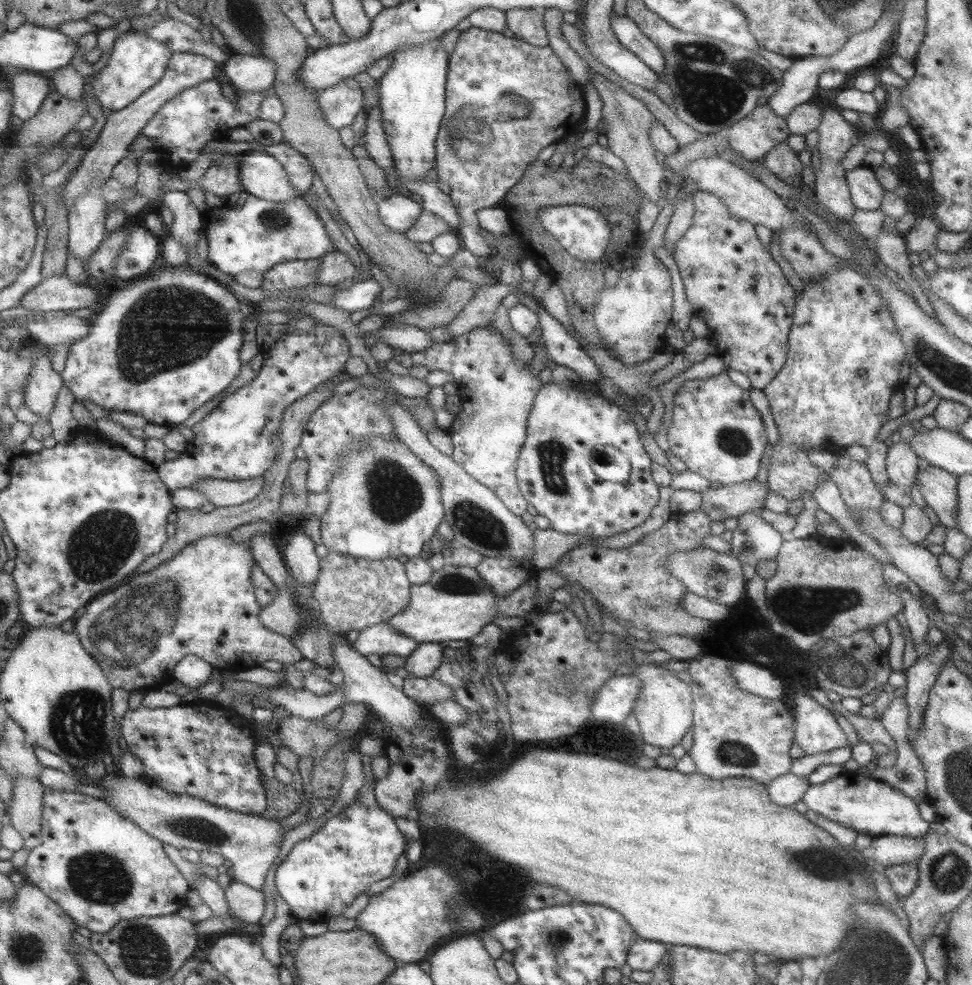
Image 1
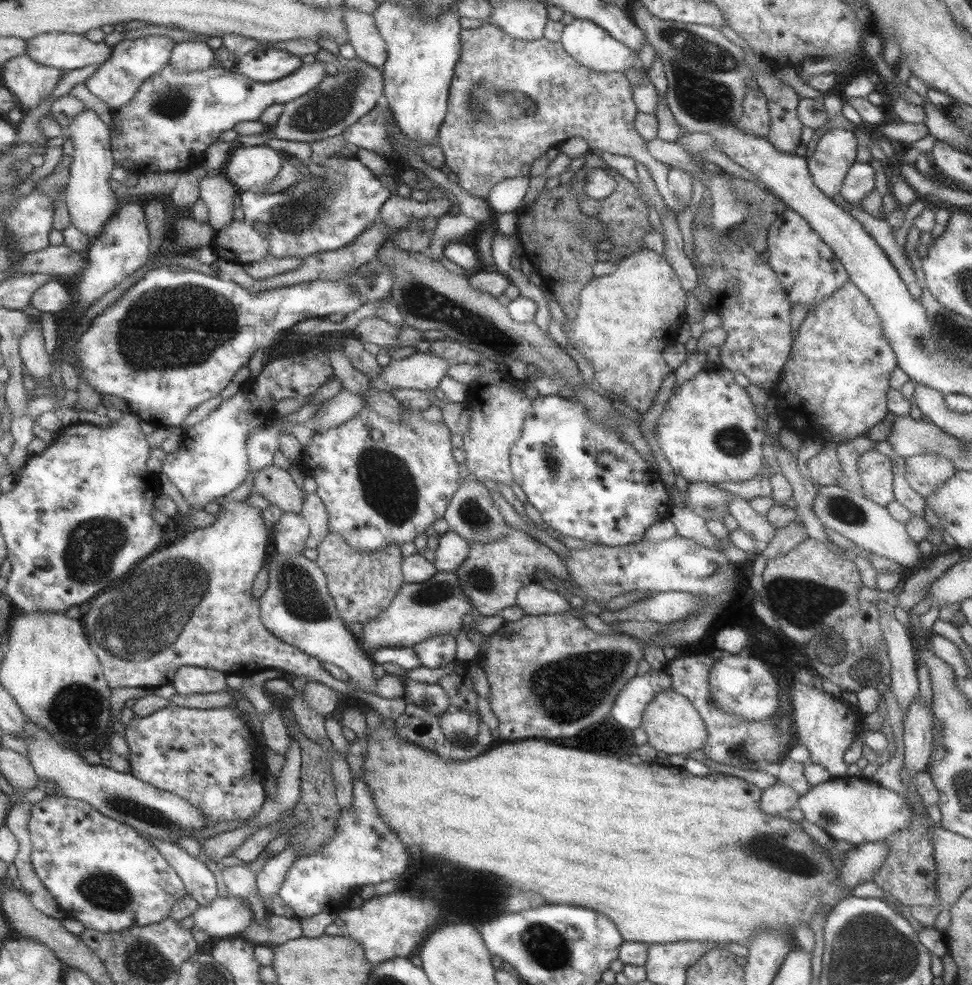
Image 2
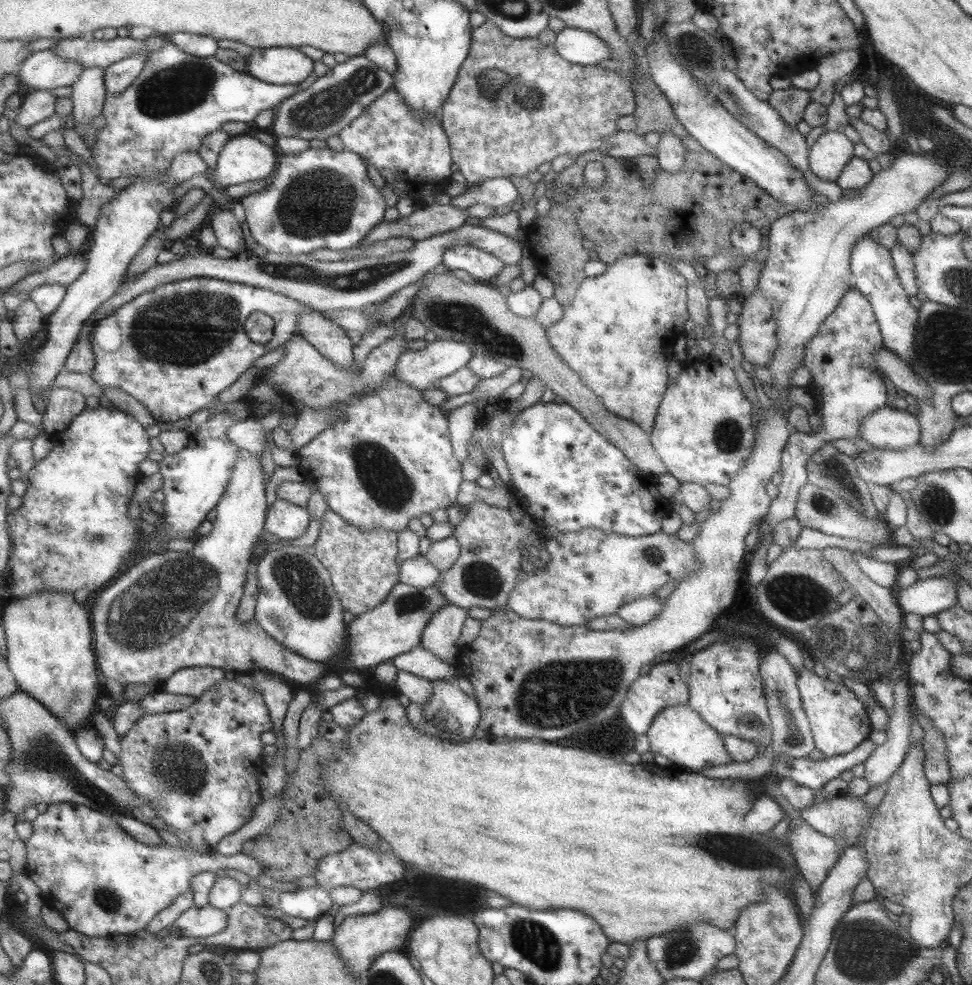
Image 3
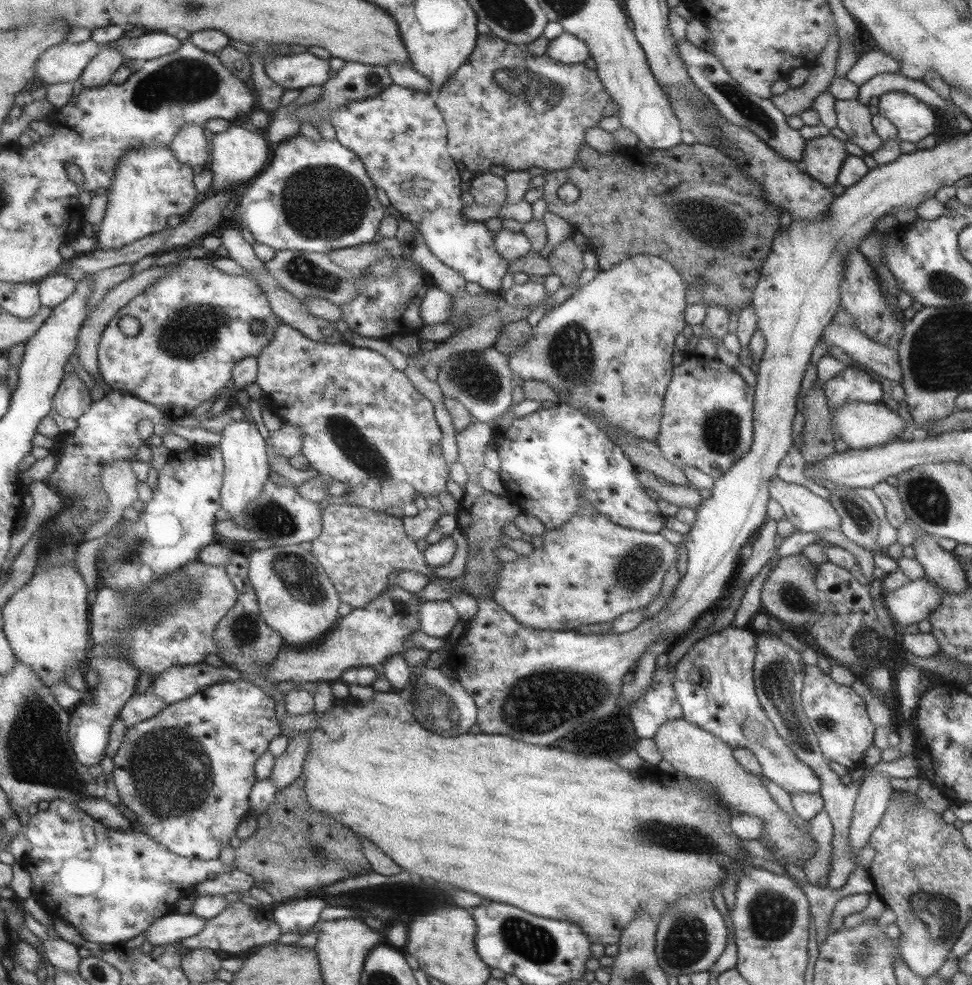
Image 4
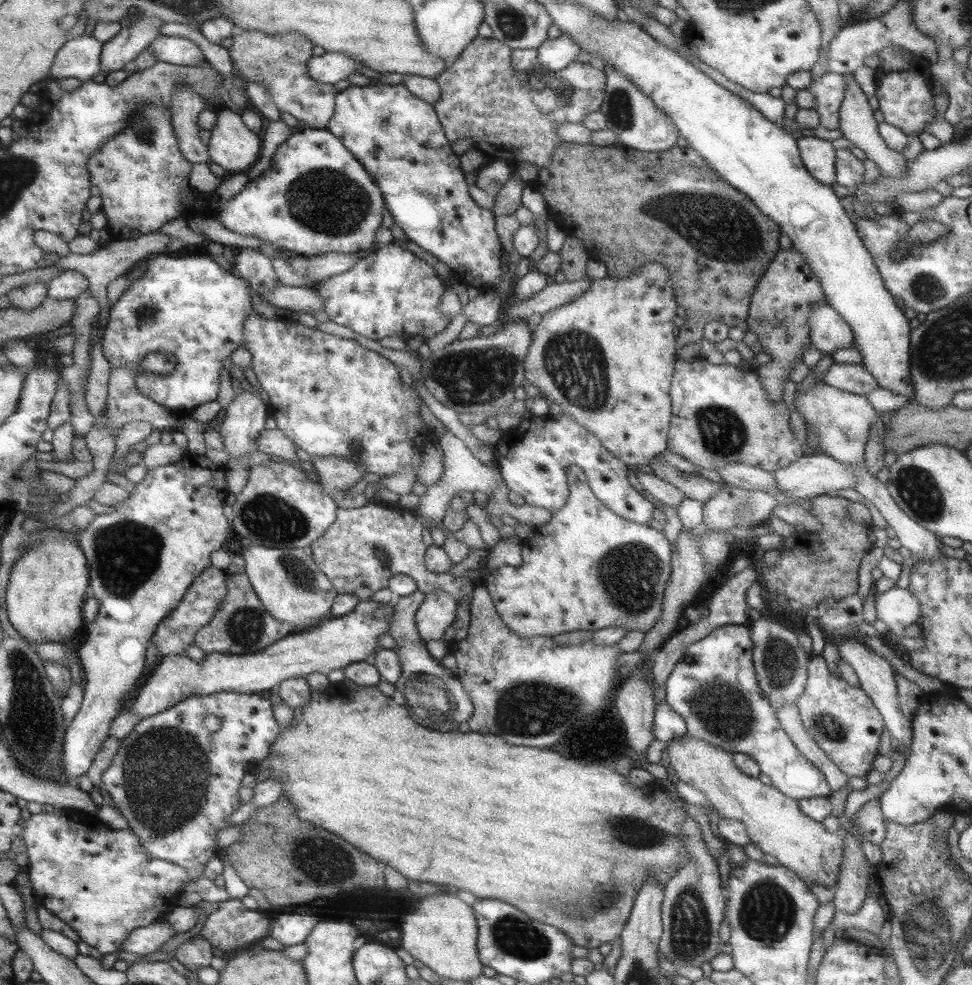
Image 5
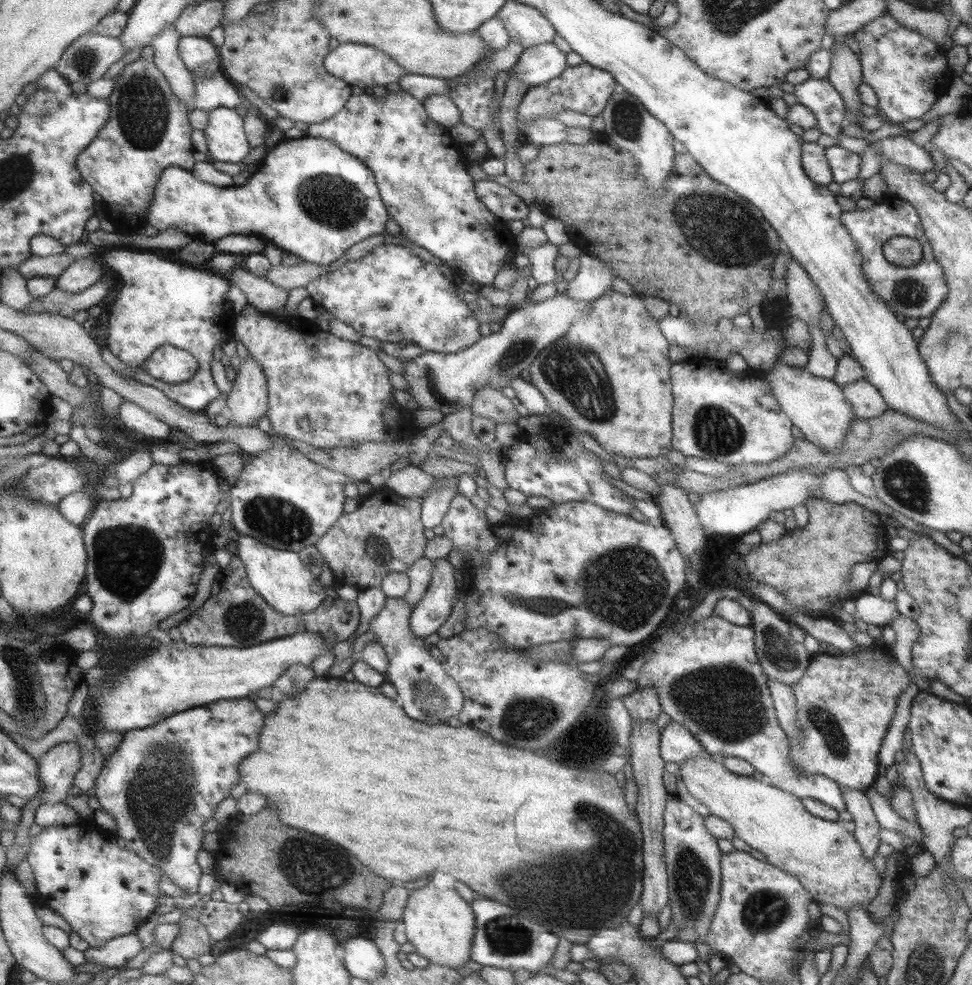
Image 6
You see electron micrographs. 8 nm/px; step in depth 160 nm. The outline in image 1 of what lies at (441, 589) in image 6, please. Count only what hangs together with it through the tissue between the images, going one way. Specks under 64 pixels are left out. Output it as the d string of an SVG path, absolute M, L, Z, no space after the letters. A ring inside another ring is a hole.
M418 643L417 648L404 658L404 669L413 677L432 676L435 667L440 663L443 646L445 643Z

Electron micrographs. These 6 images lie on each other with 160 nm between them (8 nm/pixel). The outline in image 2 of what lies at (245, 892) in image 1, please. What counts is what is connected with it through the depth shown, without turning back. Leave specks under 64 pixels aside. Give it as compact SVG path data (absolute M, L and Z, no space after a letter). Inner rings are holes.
M233 895L216 896L209 904L199 905L191 916L194 927L222 939L236 936L254 920L252 910Z

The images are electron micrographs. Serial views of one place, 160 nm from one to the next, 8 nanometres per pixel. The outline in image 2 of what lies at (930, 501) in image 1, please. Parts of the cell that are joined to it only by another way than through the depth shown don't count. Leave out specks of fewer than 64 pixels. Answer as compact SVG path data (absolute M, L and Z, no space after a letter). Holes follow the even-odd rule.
M917 454L906 457L905 482L914 492L925 498L935 493L955 471L952 462L941 454Z

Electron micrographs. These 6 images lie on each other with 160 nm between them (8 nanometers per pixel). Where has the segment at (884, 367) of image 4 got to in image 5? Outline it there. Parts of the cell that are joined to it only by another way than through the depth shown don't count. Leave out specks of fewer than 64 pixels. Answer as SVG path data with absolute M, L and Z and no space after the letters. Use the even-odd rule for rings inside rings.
M825 301L812 306L808 325L810 343L822 354L853 346L850 326Z

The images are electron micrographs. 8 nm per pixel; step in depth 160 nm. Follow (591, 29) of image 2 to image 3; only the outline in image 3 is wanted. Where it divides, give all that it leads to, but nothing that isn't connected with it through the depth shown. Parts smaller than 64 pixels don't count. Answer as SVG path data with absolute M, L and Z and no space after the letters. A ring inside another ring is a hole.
M563 27L557 32L553 46L571 64L596 65L610 58L607 43L592 32L573 27Z

